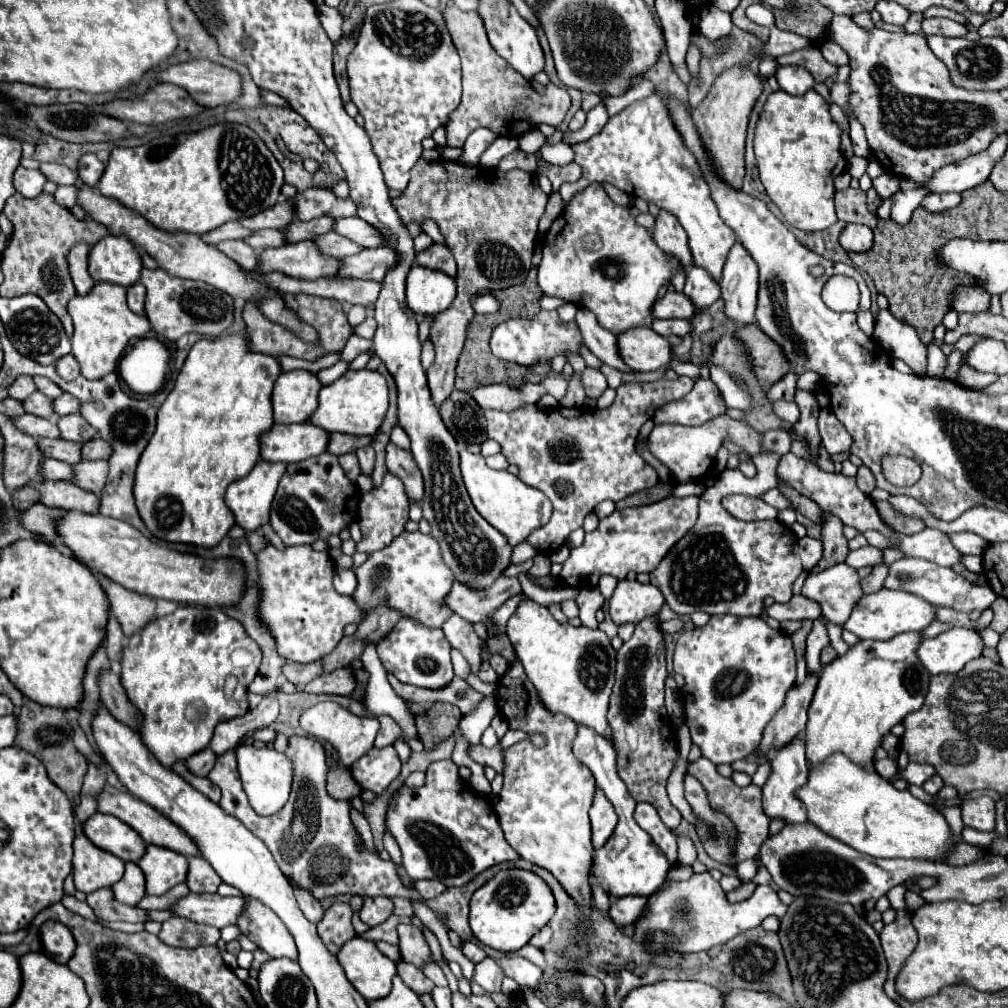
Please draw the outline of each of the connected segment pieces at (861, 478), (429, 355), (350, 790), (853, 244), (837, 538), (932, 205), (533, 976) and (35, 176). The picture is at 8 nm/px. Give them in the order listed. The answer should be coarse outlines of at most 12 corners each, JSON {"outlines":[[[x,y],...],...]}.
{"outlines":[[[859,467],[857,485],[867,495],[875,489],[875,477]],[[428,339],[423,343],[421,365],[429,369],[435,360],[433,343]],[[349,767],[329,769],[327,791],[337,801],[361,795]],[[847,223],[839,235],[845,251],[867,251],[873,231]],[[825,515],[825,553],[811,573],[821,573],[845,561],[849,547],[843,523]],[[933,193],[921,205],[933,213],[955,207],[959,193]],[[503,957],[497,963],[519,985],[537,987],[543,969],[523,957]],[[19,167],[13,185],[23,197],[37,197],[47,177],[39,169]]]}

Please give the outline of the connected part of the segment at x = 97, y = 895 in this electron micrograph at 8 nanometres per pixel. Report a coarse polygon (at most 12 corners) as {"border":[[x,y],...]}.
{"border":[[97,889],[87,903],[103,921],[147,923],[149,911],[121,905],[111,889]]}

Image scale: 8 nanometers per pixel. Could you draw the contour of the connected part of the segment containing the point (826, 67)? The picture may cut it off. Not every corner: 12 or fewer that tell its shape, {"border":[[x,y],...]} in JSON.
{"border":[[817,47],[781,55],[779,65],[801,65],[823,83],[837,73]]}

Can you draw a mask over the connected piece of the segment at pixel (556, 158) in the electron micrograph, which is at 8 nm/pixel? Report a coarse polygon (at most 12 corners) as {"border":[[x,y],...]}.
{"border":[[545,143],[541,157],[553,165],[573,161],[567,143]]}

